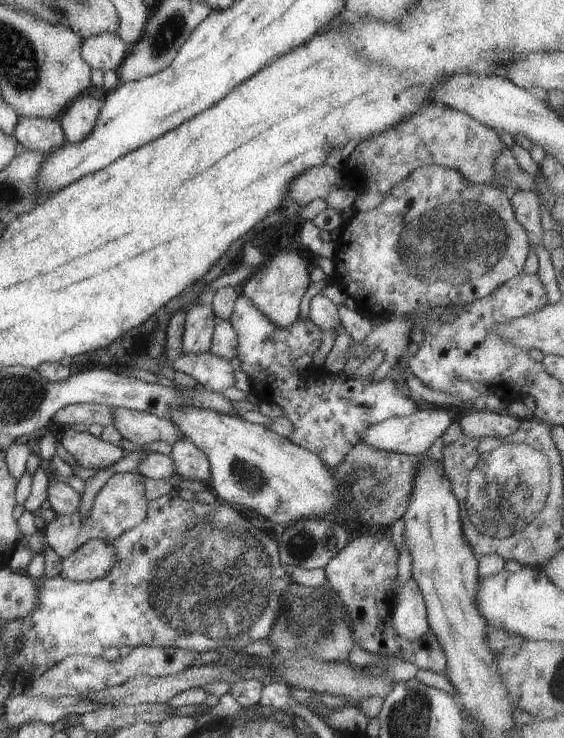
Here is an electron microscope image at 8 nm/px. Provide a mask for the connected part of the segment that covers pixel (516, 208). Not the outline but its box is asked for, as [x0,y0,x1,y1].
[510,191,544,239]

